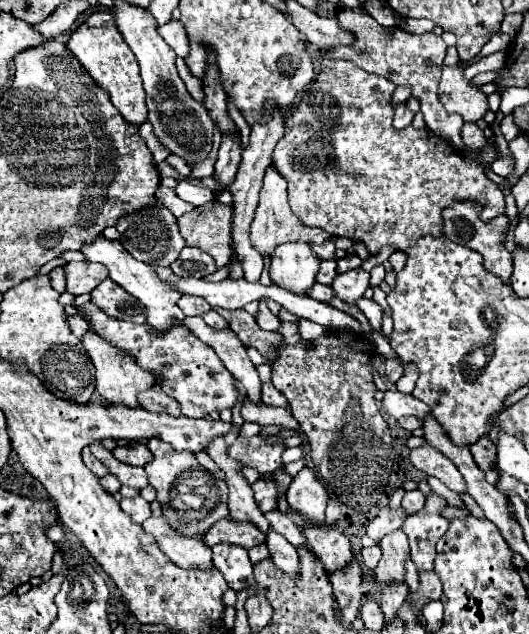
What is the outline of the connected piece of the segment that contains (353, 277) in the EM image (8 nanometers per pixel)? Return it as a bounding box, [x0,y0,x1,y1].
[331,267,371,303]

